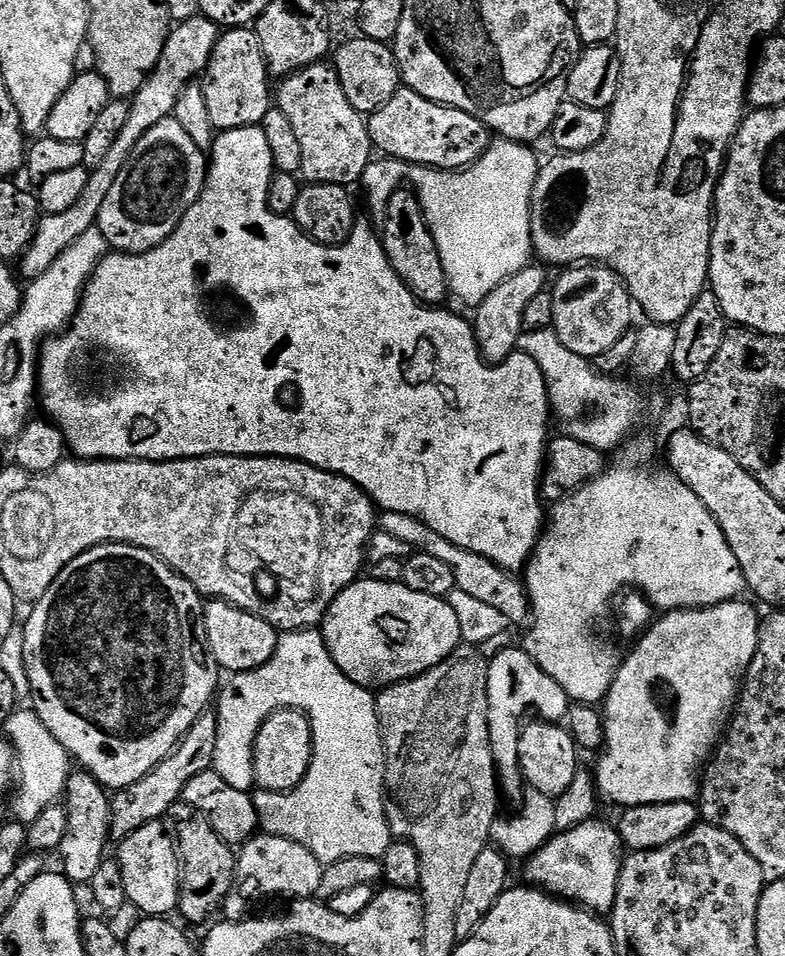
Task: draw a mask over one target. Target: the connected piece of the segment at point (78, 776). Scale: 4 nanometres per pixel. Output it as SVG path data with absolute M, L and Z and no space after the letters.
M76 770L69 775L66 785L68 829L58 849L59 867L73 885L91 885L98 866L109 855L108 844L112 835L112 802L109 793L89 772Z

